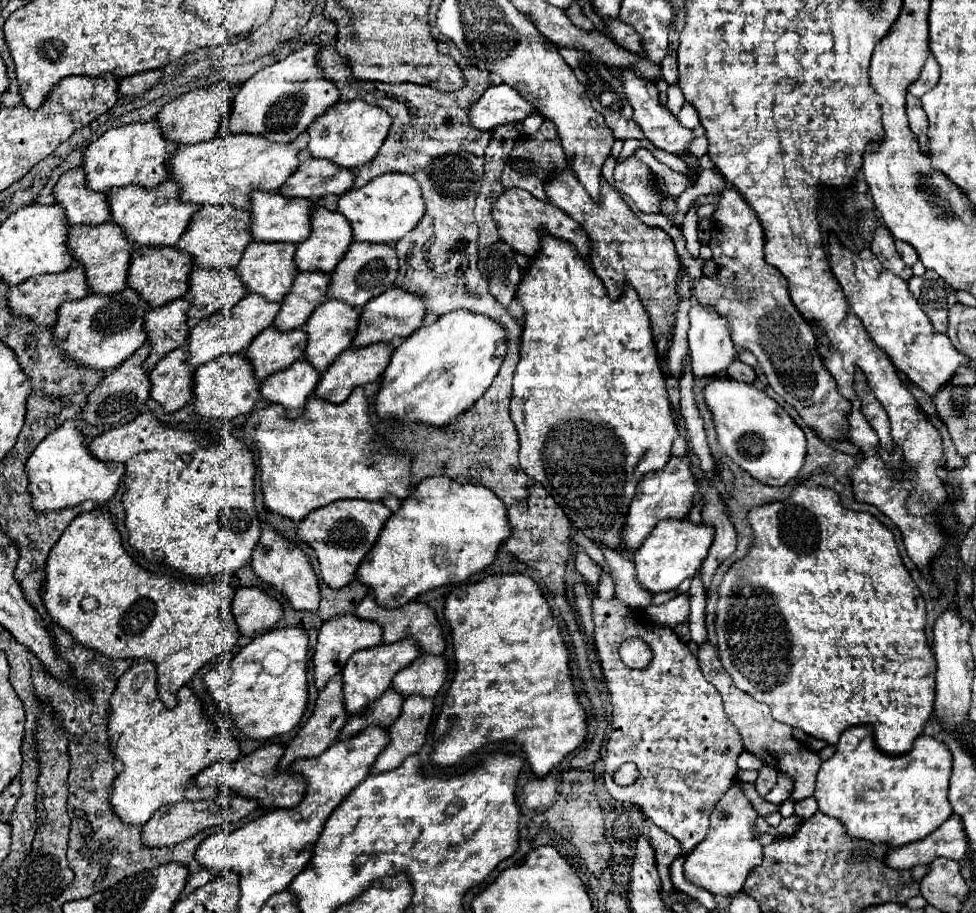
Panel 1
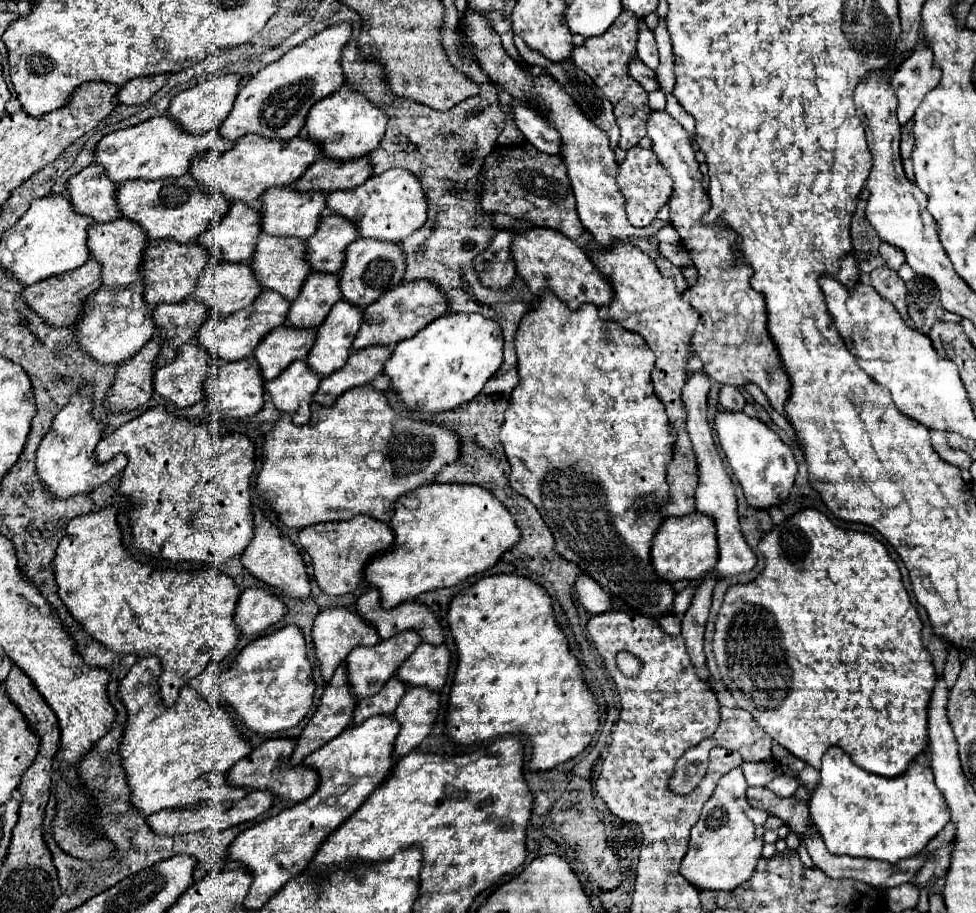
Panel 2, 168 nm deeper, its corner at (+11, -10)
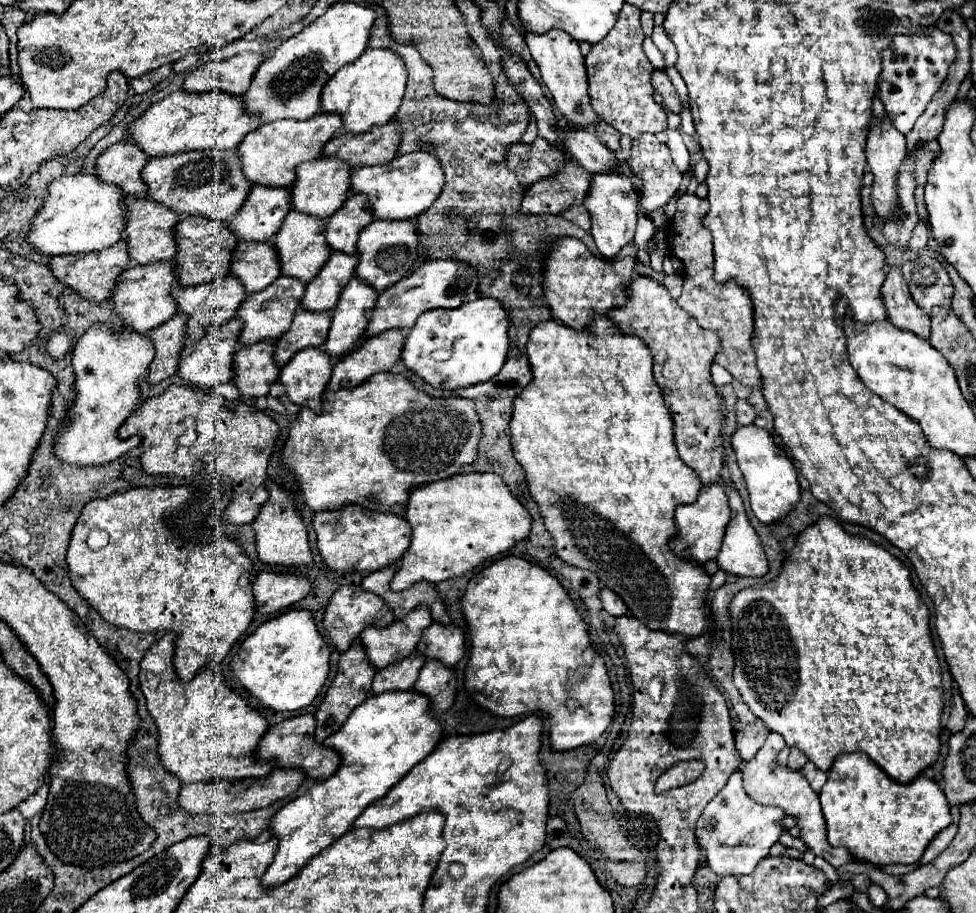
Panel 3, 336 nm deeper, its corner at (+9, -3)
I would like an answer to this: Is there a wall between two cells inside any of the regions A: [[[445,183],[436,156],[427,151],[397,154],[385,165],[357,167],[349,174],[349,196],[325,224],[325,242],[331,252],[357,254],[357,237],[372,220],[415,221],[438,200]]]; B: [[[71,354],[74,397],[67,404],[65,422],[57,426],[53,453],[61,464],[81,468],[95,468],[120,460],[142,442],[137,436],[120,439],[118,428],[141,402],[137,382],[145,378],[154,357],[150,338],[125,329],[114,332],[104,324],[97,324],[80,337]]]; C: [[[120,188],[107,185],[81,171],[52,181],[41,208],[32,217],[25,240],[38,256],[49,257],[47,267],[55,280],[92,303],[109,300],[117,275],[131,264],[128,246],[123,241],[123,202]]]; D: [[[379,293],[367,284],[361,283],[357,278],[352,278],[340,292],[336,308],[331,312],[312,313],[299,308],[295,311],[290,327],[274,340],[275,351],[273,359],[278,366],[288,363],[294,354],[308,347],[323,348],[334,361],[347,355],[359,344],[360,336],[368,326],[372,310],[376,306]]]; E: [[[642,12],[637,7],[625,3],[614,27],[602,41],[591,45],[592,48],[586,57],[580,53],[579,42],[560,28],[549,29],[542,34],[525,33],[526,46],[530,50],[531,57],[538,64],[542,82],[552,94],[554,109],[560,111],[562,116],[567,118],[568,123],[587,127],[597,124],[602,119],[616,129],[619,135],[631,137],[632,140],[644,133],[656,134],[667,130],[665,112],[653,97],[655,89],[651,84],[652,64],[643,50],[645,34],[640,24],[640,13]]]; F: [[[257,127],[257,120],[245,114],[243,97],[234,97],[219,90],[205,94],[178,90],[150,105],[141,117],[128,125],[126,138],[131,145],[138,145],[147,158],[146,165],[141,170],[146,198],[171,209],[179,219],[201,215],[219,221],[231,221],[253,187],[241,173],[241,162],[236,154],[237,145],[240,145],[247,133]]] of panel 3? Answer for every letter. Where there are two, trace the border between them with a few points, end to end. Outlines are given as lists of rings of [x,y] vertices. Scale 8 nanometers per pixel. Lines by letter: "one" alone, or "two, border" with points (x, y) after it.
A: two, border (350, 193), (360, 193), (367, 199), (368, 209), (373, 219)
B: one
C: two, border (122, 240), (120, 239), (105, 248), (91, 252), (75, 252), (49, 258)
D: two, border (330, 313), (330, 323), (322, 346)
E: two, border (585, 57), (584, 64), (588, 83), (587, 95), (593, 110), (600, 118)
F: two, border (235, 150), (233, 148), (206, 149), (158, 156), (147, 160)

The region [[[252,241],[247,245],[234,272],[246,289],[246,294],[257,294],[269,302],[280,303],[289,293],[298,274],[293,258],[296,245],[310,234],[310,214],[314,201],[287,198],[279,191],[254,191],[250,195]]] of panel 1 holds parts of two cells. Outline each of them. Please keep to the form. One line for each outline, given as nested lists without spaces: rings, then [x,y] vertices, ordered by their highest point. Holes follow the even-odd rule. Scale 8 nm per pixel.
[[[254,191],[250,195],[251,236],[254,242],[285,242],[299,244],[310,234],[310,214],[314,201],[304,198],[287,198],[279,191]]]
[[[251,241],[234,269],[237,278],[246,289],[246,294],[257,294],[269,302],[282,302],[293,285],[295,275],[298,274],[293,262],[295,250],[296,244]]]

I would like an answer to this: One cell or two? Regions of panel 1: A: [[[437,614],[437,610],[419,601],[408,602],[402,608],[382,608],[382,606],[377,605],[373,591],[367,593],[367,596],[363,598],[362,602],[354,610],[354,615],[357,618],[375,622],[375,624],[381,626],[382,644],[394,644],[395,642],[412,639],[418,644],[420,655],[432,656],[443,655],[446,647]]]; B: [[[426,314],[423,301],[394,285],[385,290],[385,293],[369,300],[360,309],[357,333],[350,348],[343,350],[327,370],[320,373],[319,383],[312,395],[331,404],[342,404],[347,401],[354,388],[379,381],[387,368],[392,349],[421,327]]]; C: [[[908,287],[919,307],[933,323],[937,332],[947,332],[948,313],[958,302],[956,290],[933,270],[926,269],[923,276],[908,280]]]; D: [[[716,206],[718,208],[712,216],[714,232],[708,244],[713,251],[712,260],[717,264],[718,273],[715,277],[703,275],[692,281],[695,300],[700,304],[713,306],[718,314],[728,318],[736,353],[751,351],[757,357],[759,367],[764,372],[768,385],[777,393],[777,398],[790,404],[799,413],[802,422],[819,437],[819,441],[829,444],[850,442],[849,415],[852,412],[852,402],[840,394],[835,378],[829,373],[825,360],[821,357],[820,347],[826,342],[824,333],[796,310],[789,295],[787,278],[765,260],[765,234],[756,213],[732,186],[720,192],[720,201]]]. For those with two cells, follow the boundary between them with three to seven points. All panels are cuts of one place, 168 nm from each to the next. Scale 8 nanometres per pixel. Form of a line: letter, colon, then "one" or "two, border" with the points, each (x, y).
A: one
B: two, border (350, 347), (362, 347), (382, 342), (387, 343), (392, 348)
C: one
D: one

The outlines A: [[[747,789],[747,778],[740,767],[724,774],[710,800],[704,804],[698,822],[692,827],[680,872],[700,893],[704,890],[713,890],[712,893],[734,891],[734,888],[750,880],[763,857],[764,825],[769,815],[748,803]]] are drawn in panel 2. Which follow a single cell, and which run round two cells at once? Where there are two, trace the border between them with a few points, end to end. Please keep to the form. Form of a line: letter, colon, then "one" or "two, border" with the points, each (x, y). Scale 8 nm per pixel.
A: one

